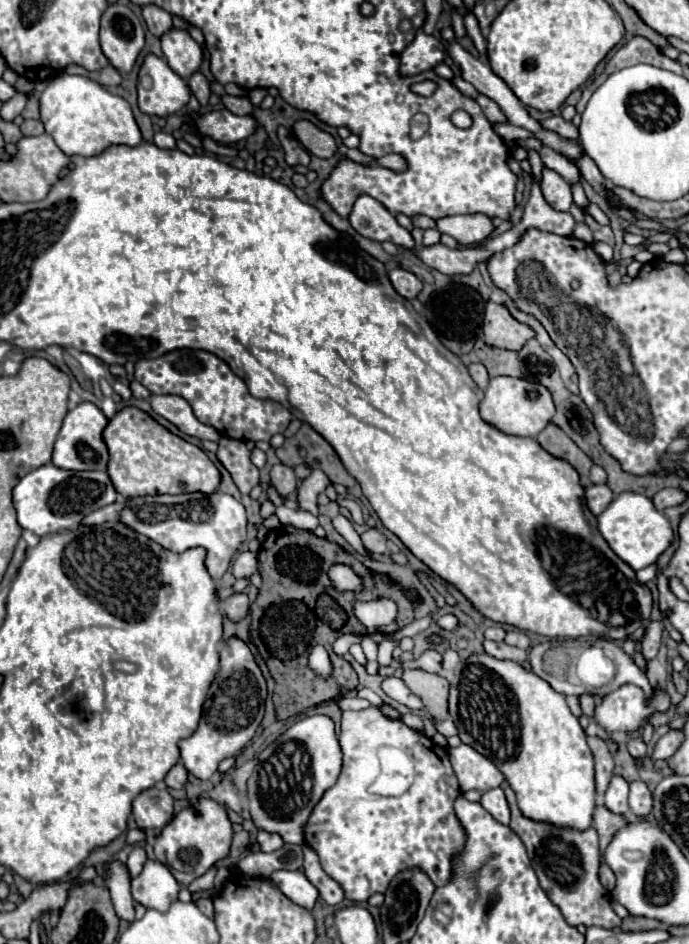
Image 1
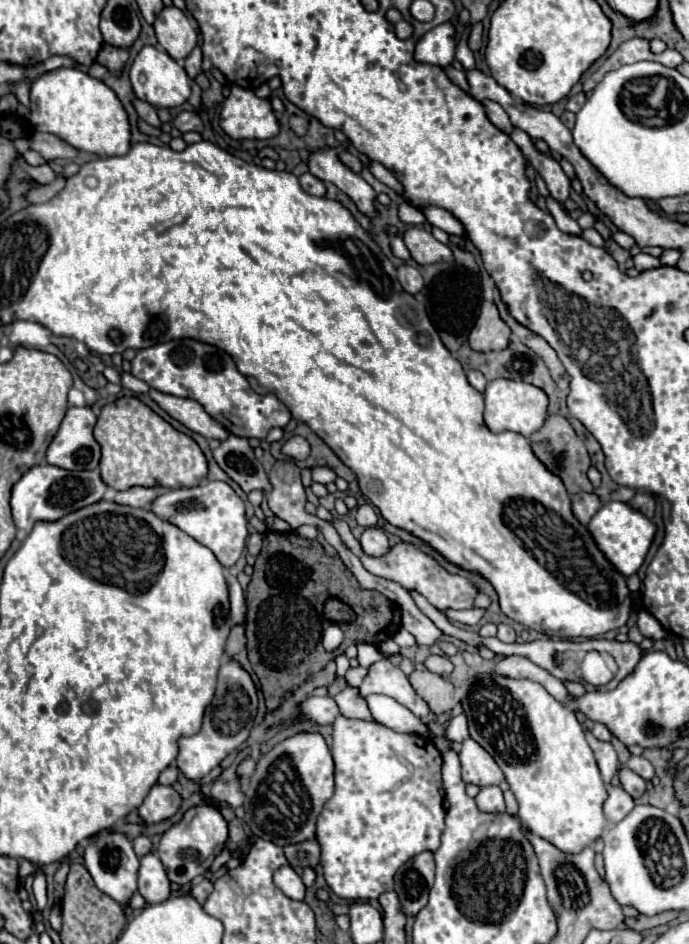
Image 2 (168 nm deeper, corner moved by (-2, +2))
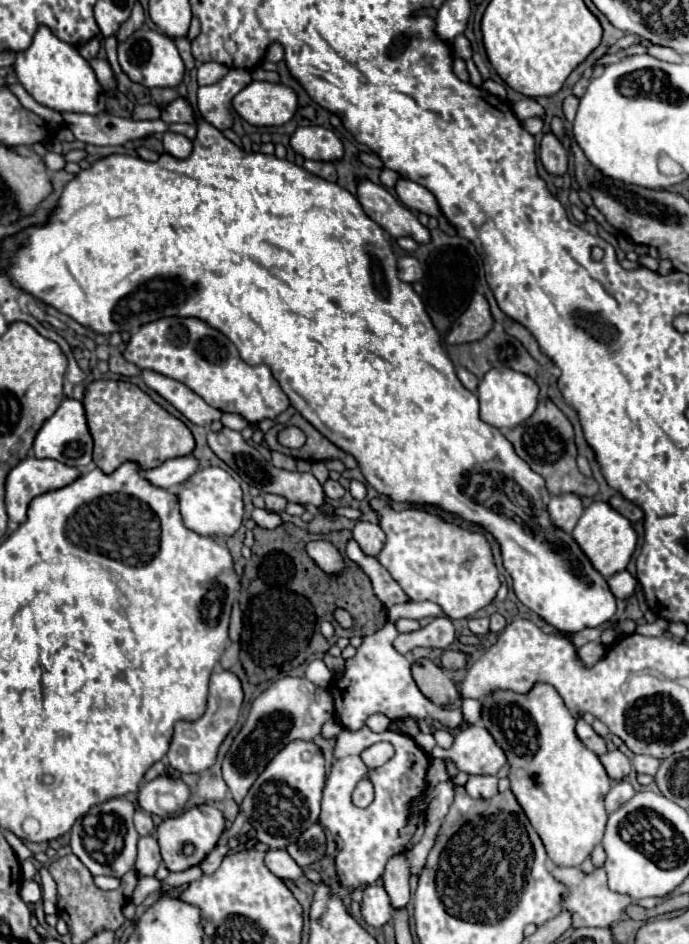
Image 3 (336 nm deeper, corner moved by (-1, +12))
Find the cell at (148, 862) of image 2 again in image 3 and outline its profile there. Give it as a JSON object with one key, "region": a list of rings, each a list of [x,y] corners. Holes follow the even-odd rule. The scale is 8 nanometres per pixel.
{"region":[[[141,835],[137,841],[137,861],[135,861],[137,873],[141,877],[143,875],[153,877],[159,865],[161,865],[161,853],[159,853],[157,839],[153,835]]]}

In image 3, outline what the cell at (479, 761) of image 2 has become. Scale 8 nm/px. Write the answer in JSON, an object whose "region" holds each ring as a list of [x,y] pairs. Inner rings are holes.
{"region":[[[469,727],[455,733],[453,745],[449,749],[435,747],[433,757],[451,761],[457,771],[469,775],[497,775],[507,763],[503,749],[485,727]]]}

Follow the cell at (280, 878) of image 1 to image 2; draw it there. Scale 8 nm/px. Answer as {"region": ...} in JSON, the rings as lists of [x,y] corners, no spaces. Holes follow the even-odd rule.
{"region":[[[282,865],[280,869],[274,871],[274,885],[290,899],[294,901],[302,901],[306,895],[306,887],[302,883],[302,877],[290,867],[290,865]]]}

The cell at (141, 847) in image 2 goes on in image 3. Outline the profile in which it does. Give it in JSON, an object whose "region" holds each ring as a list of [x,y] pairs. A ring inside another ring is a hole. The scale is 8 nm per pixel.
{"region":[[[143,809],[135,811],[135,829],[139,835],[149,835],[153,831],[153,821],[151,815],[143,813]]]}

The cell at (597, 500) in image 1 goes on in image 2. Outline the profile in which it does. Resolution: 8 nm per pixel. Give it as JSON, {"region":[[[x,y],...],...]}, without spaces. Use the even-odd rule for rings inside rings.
{"region":[[[576,493],[572,495],[572,511],[580,519],[580,523],[586,523],[592,519],[592,515],[600,509],[600,497],[596,493]]]}

